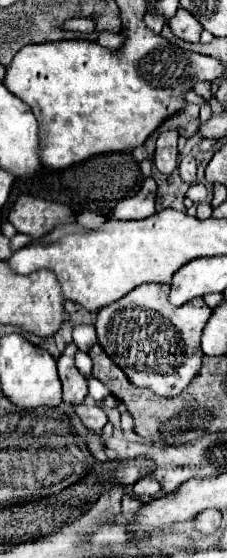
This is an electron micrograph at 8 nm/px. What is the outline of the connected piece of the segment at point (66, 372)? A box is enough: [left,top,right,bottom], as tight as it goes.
[58,344,88,406]

